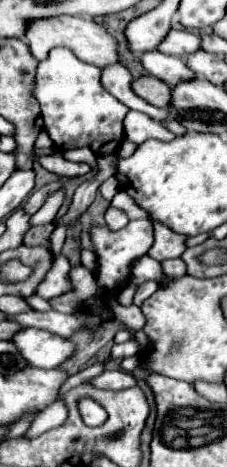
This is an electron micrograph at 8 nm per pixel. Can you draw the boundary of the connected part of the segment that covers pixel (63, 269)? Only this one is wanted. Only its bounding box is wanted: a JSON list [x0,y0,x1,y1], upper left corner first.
[37,255,71,299]

